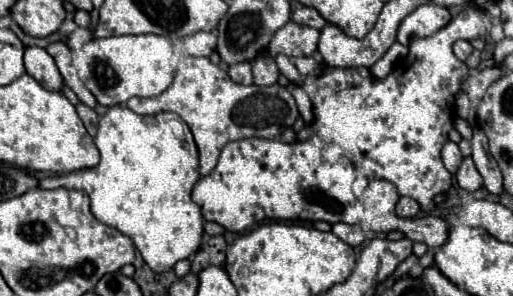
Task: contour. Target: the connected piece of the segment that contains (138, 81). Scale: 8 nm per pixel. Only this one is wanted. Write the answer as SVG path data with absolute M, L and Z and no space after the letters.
M157 34L93 38L73 52L73 64L81 82L103 106L125 104L131 96L159 96L173 82L177 62L179 56L173 52L171 42Z

